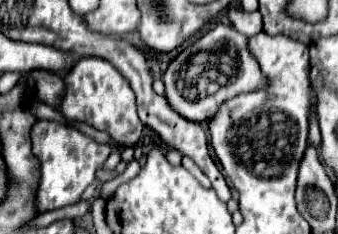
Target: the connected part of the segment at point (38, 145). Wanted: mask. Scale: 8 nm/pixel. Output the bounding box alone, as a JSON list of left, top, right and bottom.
[30,121,112,213]

